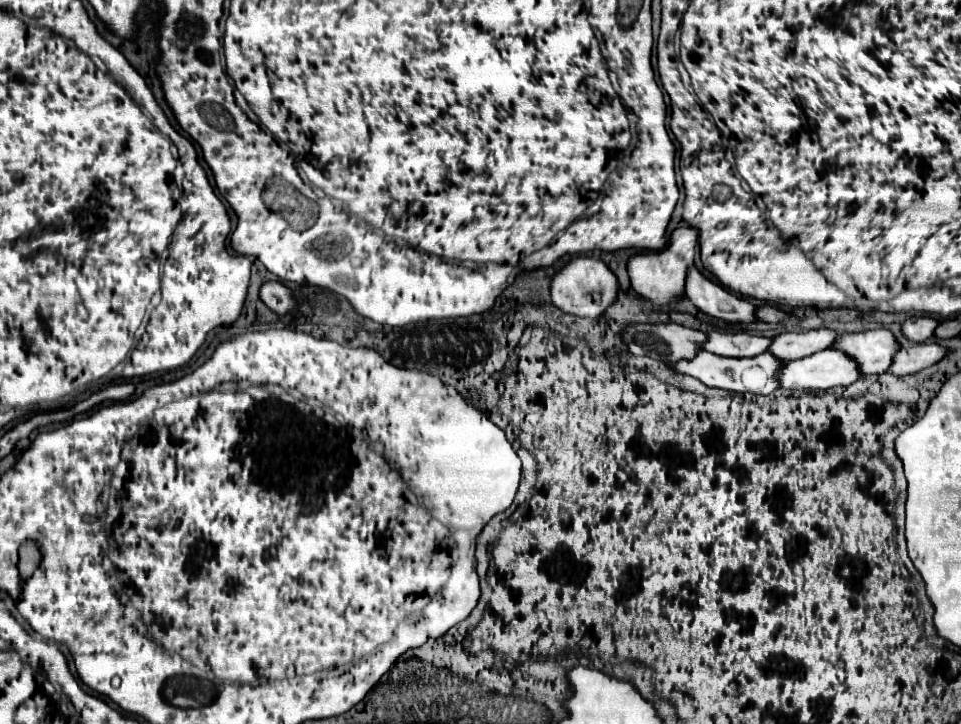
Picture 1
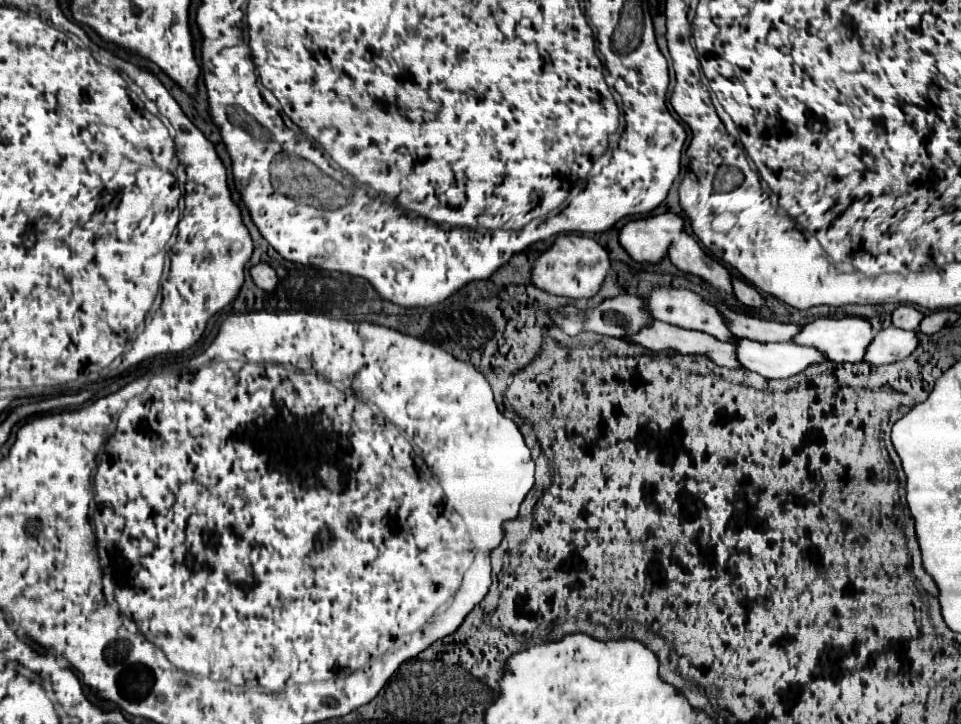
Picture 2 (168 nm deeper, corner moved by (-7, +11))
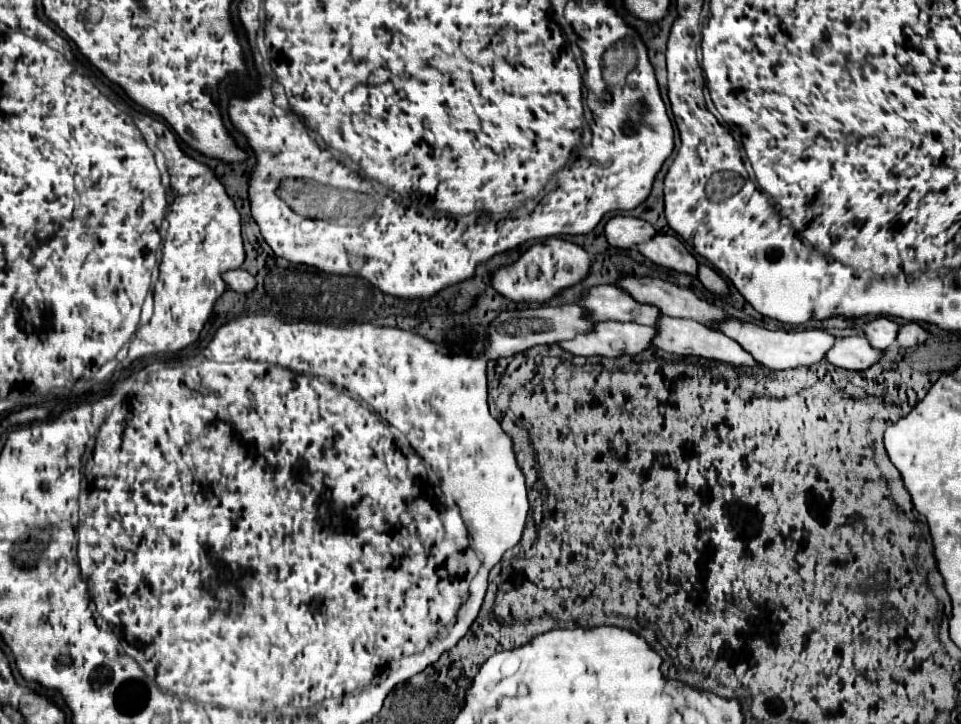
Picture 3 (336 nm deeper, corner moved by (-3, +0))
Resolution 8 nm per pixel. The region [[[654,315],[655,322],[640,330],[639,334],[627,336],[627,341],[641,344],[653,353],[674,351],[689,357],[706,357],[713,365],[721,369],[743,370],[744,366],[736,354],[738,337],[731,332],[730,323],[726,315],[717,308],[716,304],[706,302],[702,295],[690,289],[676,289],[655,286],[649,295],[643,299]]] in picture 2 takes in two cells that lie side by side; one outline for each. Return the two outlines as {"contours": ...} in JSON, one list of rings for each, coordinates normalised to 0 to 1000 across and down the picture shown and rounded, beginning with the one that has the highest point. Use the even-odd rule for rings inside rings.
{"contours":[[[[685,394],[669,413],[669,417],[675,423],[682,442],[699,448],[699,450],[715,453],[716,456],[733,459],[751,472],[759,472],[761,475],[767,472],[768,465],[765,460],[761,459],[760,446],[752,430],[747,427],[745,420],[735,417],[730,407],[718,399],[703,399],[700,396],[697,399],[694,395]]],[[[682,442],[675,452],[666,456],[665,461],[660,464],[652,464],[652,471],[667,475],[670,481],[680,485],[680,488],[692,488],[692,485],[701,485],[709,490],[717,490],[717,493],[735,493],[737,499],[741,499],[742,504],[748,506],[750,510],[758,511],[773,511],[774,506],[770,501],[770,496],[766,489],[765,475],[759,472],[751,472],[746,467],[739,464],[733,459],[725,459],[725,456],[716,456],[715,453],[708,453],[707,450],[699,450],[693,445]]]]}

